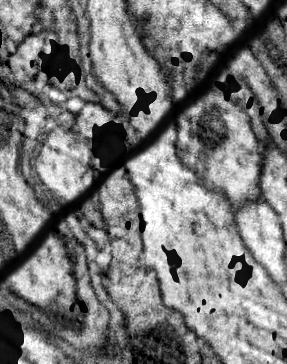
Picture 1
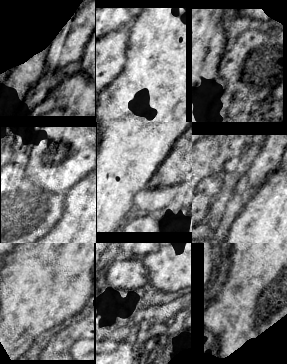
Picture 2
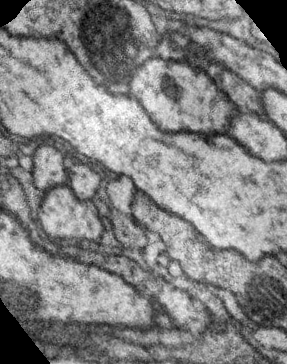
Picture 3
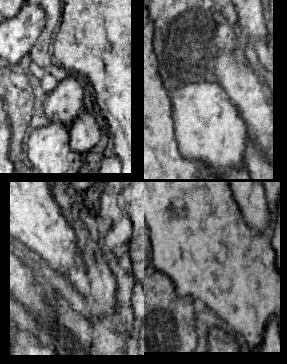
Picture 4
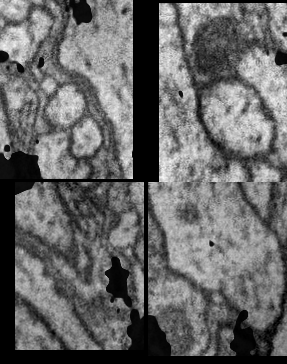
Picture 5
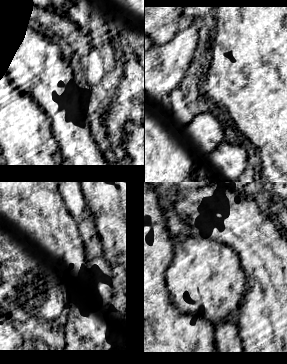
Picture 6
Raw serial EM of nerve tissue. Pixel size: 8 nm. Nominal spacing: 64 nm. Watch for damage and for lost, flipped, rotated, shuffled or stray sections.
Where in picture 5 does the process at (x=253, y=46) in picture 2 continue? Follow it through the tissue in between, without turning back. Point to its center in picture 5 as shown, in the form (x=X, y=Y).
(x=175, y=330)

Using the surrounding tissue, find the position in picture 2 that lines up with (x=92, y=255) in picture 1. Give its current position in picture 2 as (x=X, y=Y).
(x=236, y=174)

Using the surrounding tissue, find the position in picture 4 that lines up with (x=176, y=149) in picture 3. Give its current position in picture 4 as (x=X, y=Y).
(x=175, y=173)

